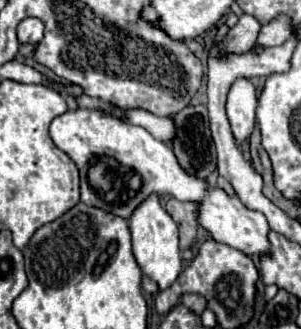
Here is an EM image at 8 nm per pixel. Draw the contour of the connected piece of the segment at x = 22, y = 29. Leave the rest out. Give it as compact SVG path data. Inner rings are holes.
M38 18L22 20L16 30L20 44L38 44L42 40L42 32L44 32L44 24Z

